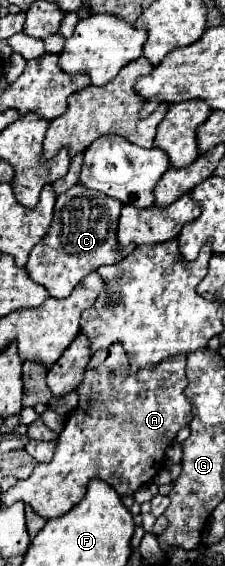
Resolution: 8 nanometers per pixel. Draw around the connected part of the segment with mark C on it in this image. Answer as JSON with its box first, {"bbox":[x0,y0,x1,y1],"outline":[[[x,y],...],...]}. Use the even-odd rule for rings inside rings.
{"bbox":[26,183,136,299],"outline":[[[76,183],[68,191],[60,193],[56,197],[54,219],[50,223],[48,233],[30,251],[30,257],[26,263],[26,271],[30,279],[44,285],[50,297],[64,299],[88,273],[96,271],[102,265],[114,265],[120,259],[128,257],[136,249],[136,245],[132,243],[132,245],[120,247],[116,239],[122,207],[124,205],[118,199],[112,199],[100,191],[82,187],[82,183]]]}

